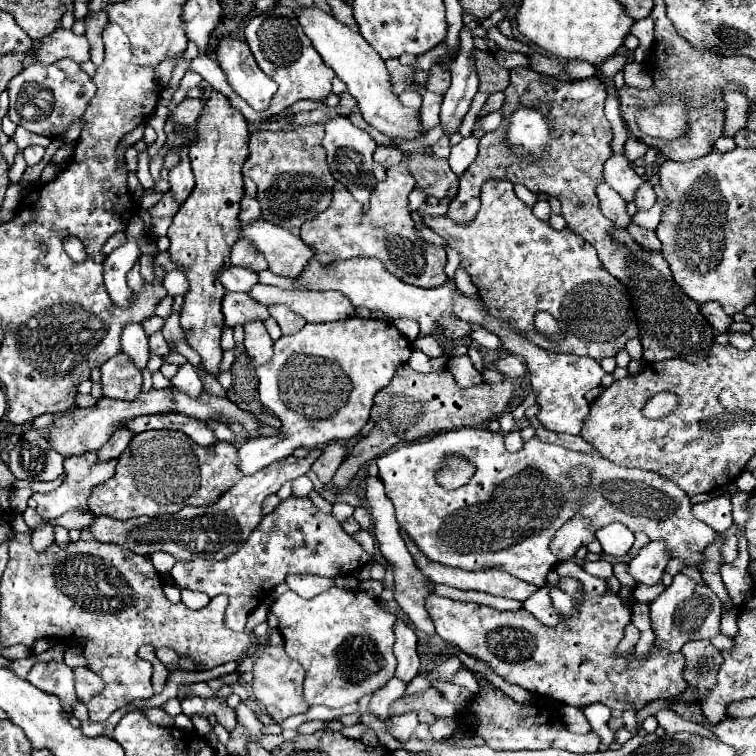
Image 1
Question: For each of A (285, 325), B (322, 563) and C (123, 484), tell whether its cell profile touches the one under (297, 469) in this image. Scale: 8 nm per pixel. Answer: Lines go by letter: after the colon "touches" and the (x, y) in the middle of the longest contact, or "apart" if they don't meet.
A: apart
B: touches (228, 555)
C: touches (168, 513)

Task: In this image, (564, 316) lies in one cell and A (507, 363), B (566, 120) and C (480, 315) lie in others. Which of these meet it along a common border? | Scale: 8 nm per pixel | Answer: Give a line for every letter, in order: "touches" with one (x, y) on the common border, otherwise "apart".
A: apart
B: touches (609, 273)
C: touches (530, 341)

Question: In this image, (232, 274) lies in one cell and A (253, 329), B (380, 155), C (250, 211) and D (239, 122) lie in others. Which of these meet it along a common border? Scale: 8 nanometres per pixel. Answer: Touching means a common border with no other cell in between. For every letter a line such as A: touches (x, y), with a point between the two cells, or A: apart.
A: apart
B: apart
C: apart
D: touches (219, 278)

